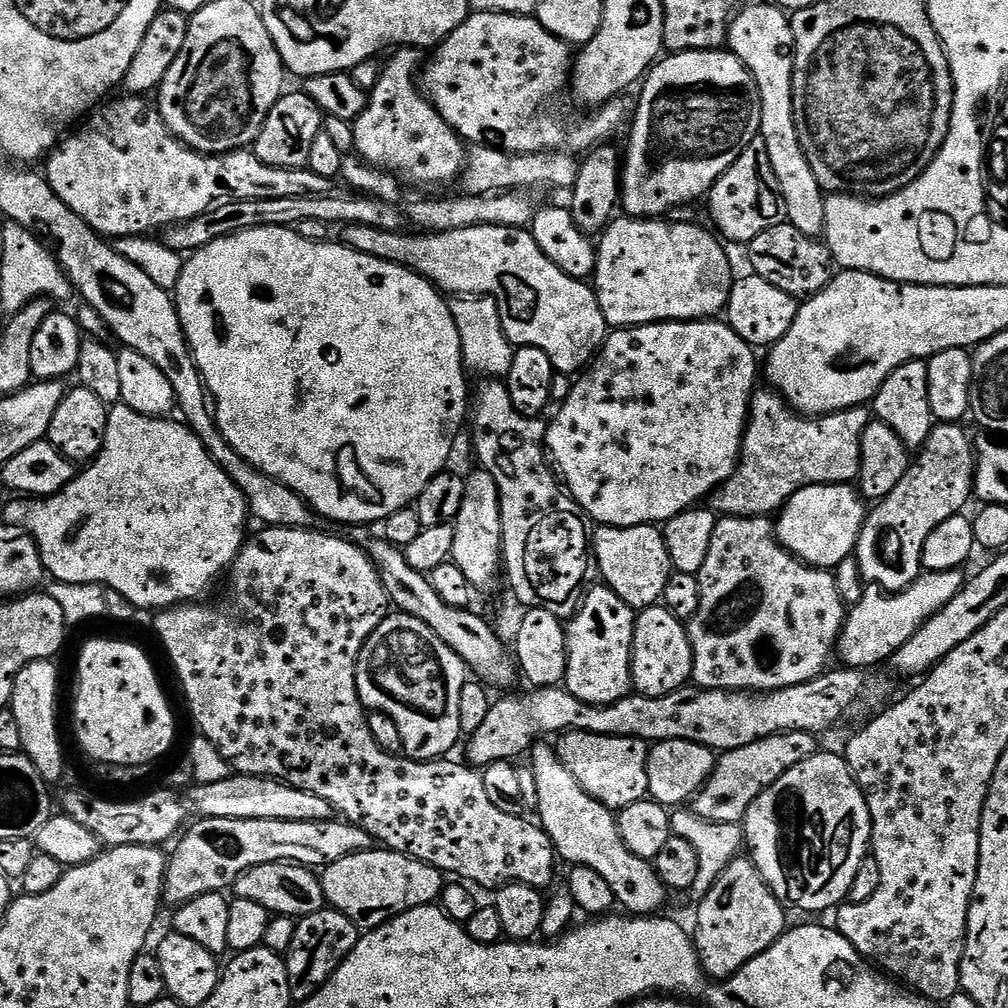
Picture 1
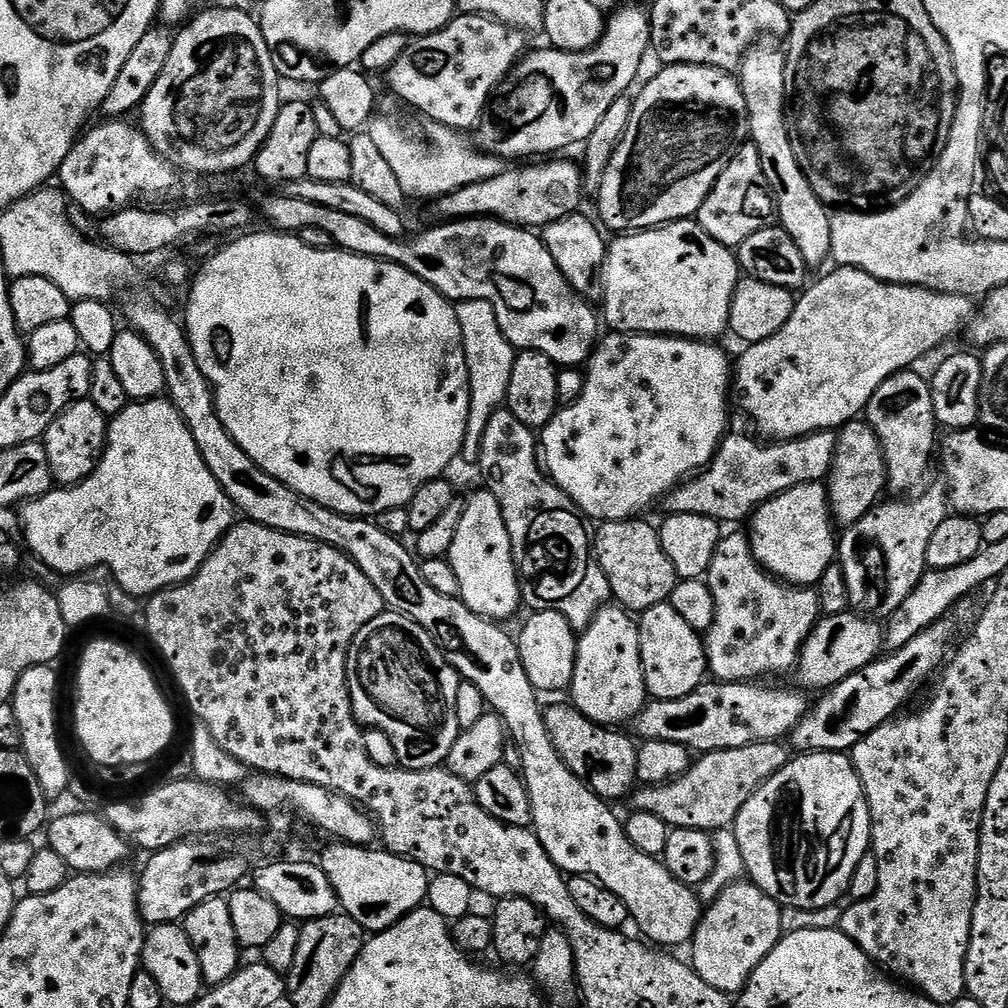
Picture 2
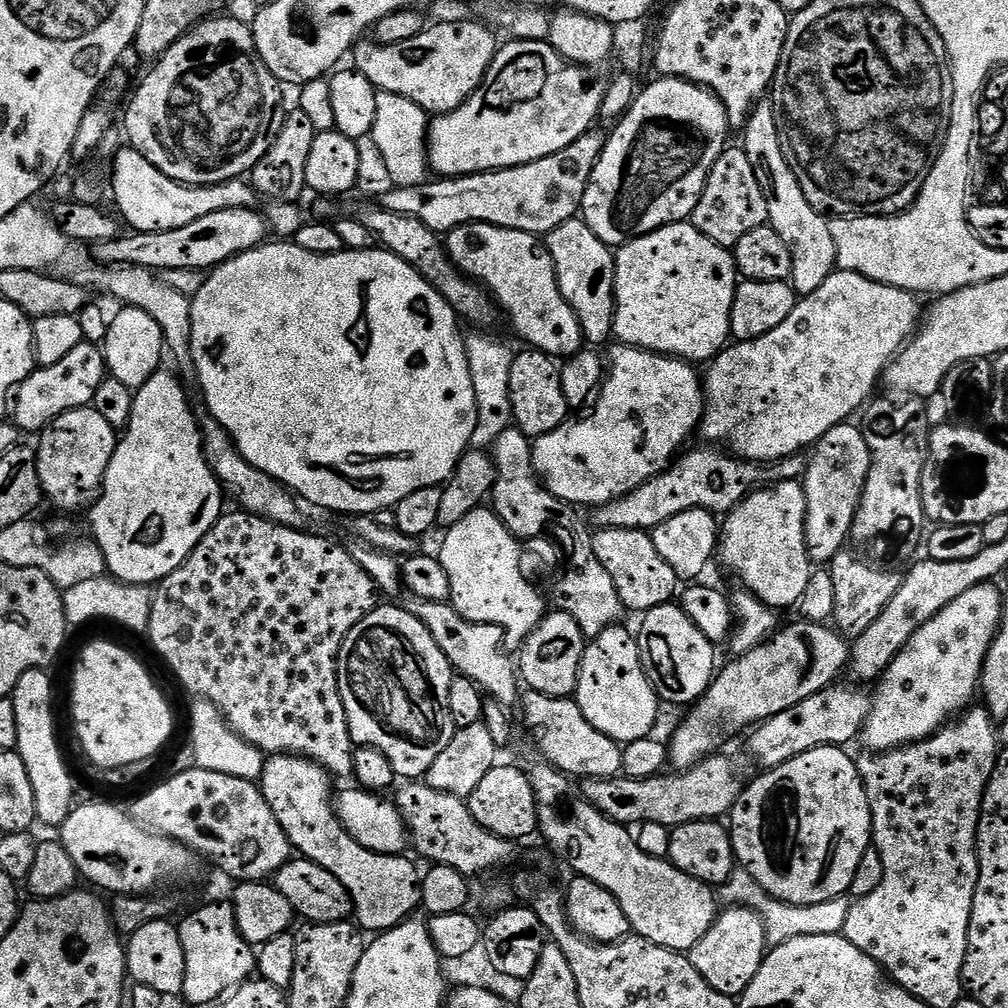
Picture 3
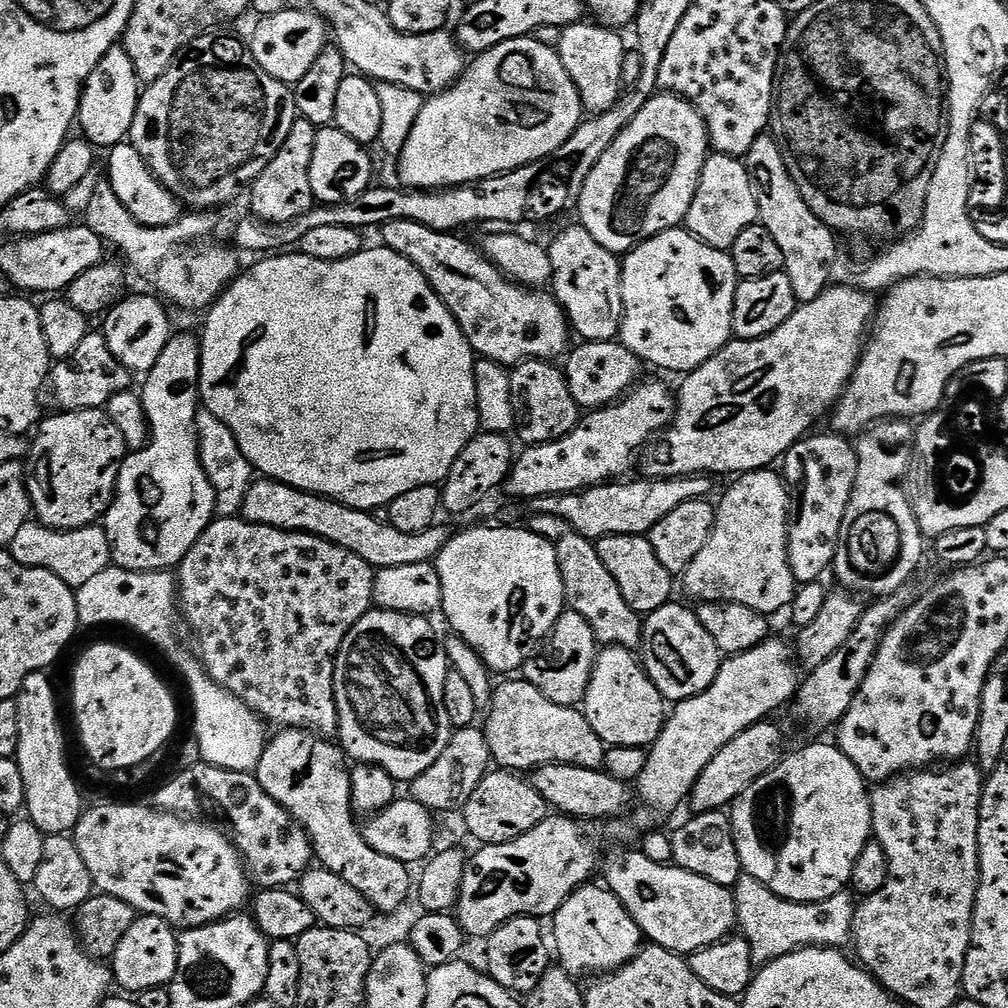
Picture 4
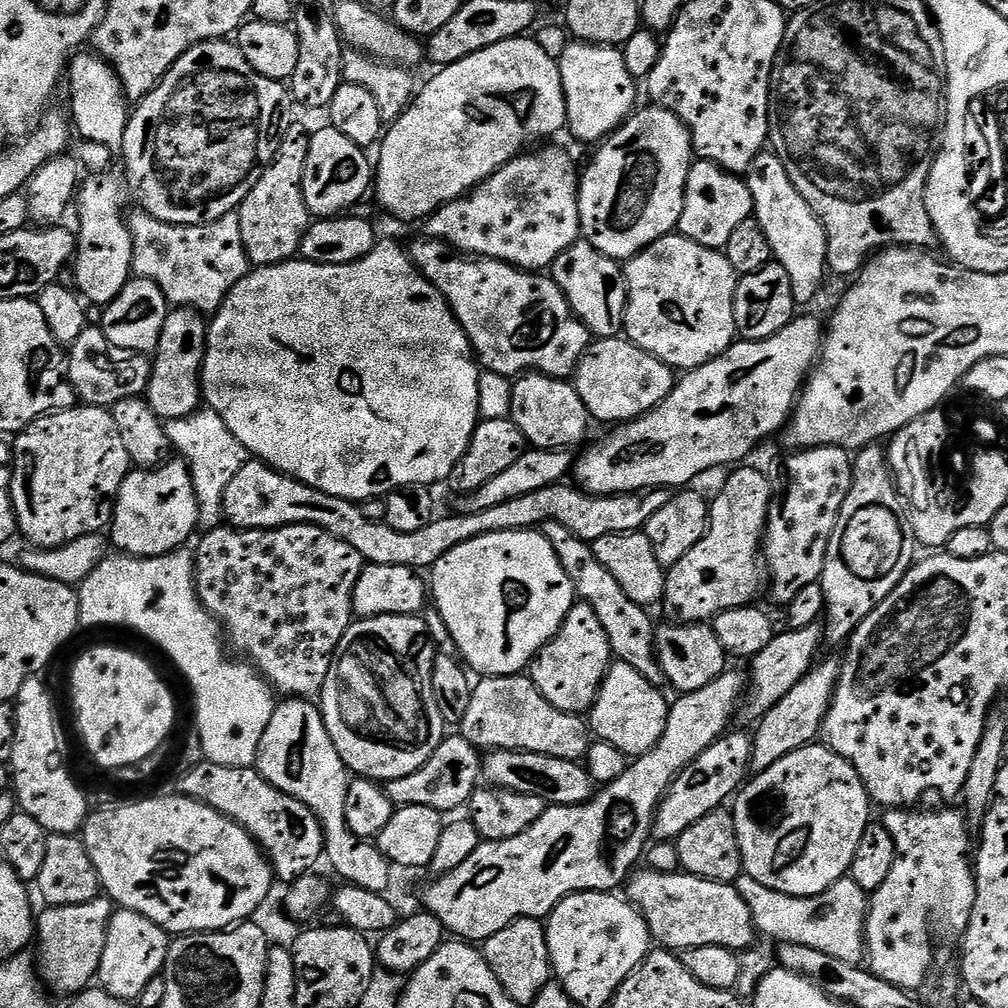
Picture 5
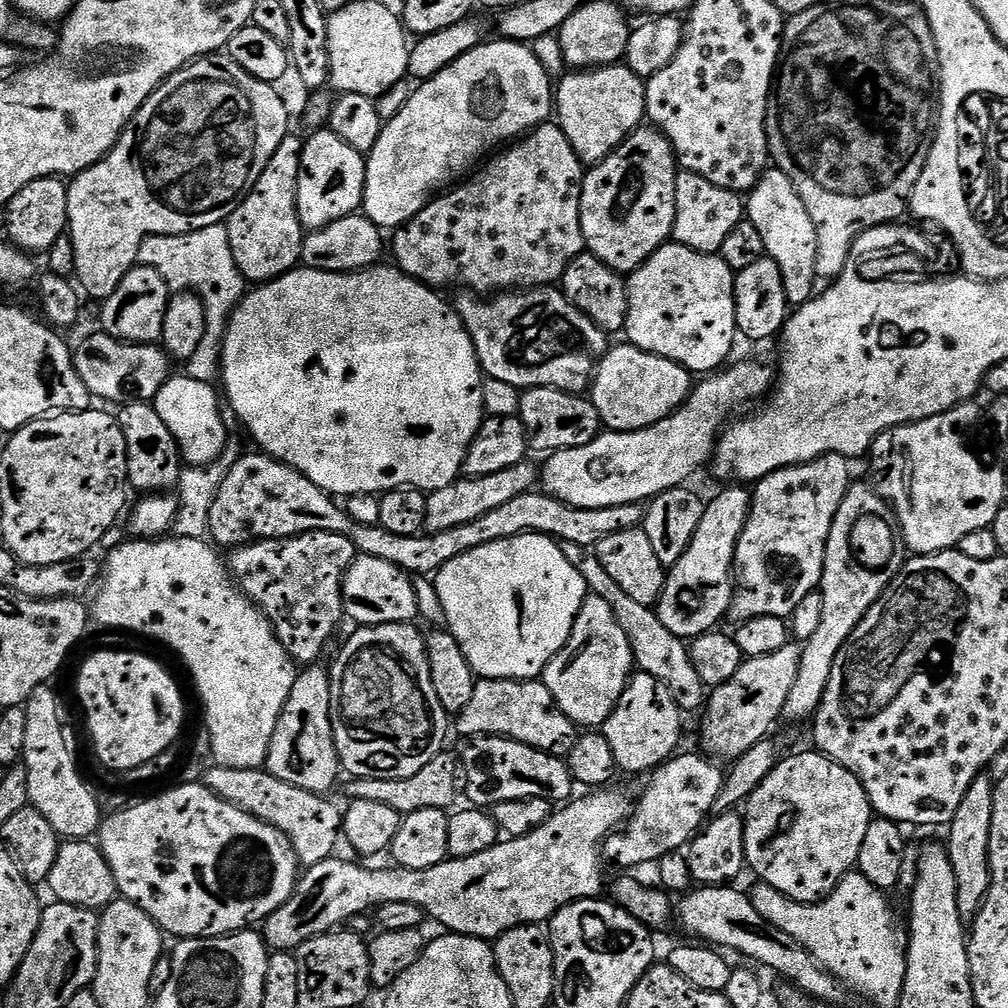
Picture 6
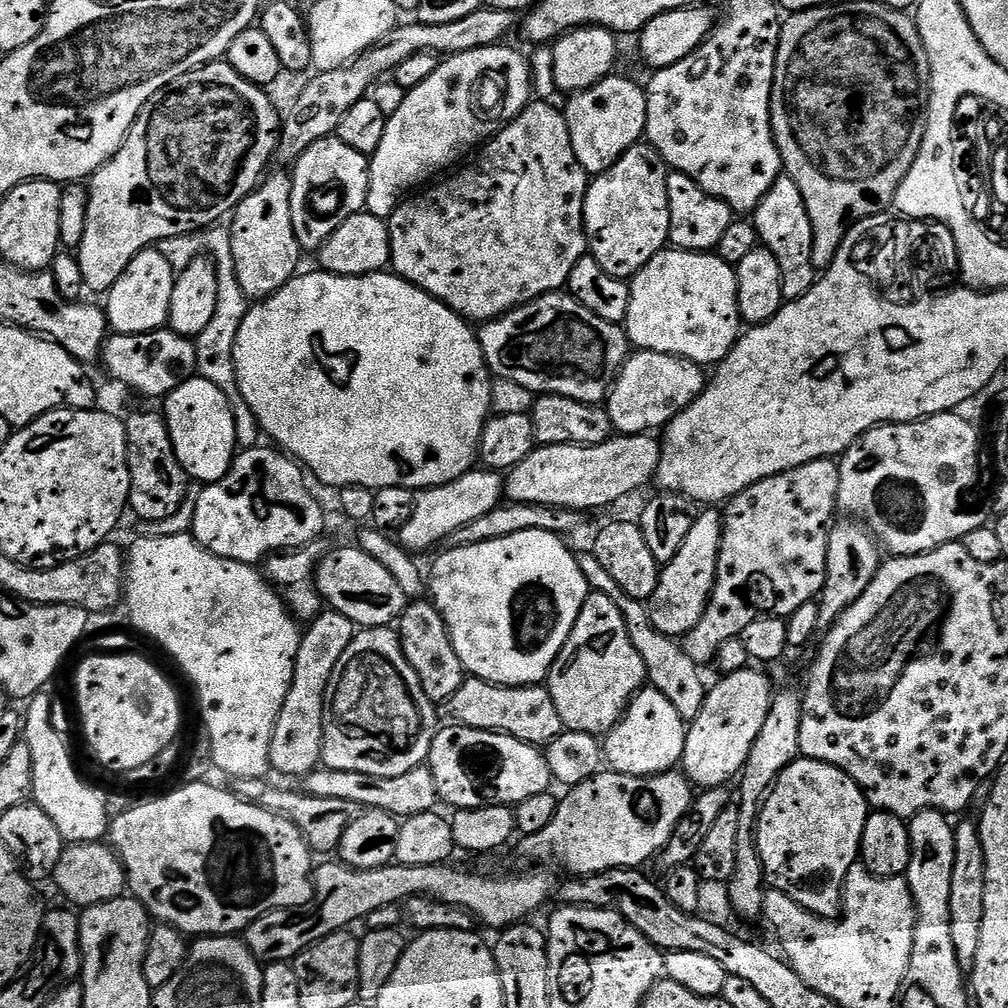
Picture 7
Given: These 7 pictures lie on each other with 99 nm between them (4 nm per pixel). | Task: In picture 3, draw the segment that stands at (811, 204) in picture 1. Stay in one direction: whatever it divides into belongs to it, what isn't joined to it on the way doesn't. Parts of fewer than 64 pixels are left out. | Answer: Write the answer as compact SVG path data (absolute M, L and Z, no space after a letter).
M760 102L753 107L748 123L742 129L744 141L742 147L746 158L750 158L750 166L754 166L754 178L758 178L758 186L762 186L762 194L766 194L768 207L768 224L790 246L790 258L794 258L794 270L790 281L797 297L803 298L814 294L826 278L837 271L834 238L830 238L828 220L806 202L806 194L802 194L802 186L788 164L784 143L780 140L778 126L774 118L771 103Z

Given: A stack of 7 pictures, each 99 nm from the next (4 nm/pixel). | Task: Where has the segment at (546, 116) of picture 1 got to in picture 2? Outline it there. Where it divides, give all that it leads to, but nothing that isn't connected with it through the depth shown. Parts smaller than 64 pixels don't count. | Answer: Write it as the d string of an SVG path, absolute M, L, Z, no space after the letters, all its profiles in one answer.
M460 14L442 30L431 32L429 36L415 37L402 58L398 58L398 62L394 62L394 66L388 69L386 79L400 99L405 100L410 107L417 108L422 115L429 116L434 123L441 124L441 129L472 130L481 123L494 93L508 79L508 73L525 55L524 40L525 33L493 20L490 16Z

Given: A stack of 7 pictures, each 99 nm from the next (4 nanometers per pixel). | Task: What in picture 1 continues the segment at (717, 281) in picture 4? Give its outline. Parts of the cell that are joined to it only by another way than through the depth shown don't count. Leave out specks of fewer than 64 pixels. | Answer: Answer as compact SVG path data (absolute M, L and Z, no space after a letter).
M660 218L620 219L613 219L604 229L596 250L594 287L609 326L637 328L640 324L706 320L719 317L727 309L734 275L724 253L725 245L715 235L710 236L694 224L663 224L665 221Z

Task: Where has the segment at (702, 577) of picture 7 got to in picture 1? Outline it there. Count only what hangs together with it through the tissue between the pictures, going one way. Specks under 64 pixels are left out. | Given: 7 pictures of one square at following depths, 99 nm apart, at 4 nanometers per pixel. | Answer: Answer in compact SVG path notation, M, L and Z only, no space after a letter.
M815 484L798 490L784 503L774 531L781 546L797 560L814 568L835 570L838 562L855 553L865 515L865 501L852 484Z

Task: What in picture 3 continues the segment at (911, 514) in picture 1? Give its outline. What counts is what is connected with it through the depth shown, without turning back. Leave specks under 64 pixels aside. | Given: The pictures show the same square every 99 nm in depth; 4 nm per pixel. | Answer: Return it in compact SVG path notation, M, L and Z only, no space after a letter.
M851 550L838 553L830 563L830 571L834 578L834 614L832 620L835 627L845 637L855 638L860 636L874 622L878 622L878 614L886 610L890 598L898 594L900 589L901 573L883 572L864 560L859 560Z

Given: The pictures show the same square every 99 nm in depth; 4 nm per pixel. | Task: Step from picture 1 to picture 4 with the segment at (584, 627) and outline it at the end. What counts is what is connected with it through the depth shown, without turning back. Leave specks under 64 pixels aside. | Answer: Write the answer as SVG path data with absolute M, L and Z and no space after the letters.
M604 646L596 653L582 711L594 734L598 734L605 745L647 749L664 729L666 701L658 686L654 686L654 682L648 677L643 663L633 649Z

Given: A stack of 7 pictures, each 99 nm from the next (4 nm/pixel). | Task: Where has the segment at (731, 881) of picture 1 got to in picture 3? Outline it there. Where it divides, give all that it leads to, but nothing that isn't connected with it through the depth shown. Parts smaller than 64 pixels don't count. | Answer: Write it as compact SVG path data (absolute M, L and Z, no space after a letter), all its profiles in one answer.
M728 906L717 915L714 926L698 938L698 942L688 951L688 961L718 990L718 994L726 994L733 998L740 997L754 982L754 974L764 964L764 957L769 951L768 935L764 929L764 919L753 908L737 908Z

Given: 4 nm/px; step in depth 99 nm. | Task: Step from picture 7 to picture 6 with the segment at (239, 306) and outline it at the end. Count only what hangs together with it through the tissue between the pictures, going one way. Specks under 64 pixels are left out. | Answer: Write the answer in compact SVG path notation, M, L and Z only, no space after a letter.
M224 224L206 226L186 234L173 236L148 236L138 250L138 261L145 268L158 270L169 282L184 280L183 287L196 293L204 304L204 333L202 342L183 361L183 375L194 382L215 385L220 380L222 350L232 312L246 295L246 281L234 262L230 238Z

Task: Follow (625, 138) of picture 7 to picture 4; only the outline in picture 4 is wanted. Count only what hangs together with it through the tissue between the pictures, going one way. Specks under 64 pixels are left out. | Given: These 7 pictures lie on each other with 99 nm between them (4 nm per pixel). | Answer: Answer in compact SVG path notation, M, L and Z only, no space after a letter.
M595 22L571 24L560 33L560 61L570 74L584 104L585 113L595 114L610 110L622 91L622 62L626 45L619 31Z

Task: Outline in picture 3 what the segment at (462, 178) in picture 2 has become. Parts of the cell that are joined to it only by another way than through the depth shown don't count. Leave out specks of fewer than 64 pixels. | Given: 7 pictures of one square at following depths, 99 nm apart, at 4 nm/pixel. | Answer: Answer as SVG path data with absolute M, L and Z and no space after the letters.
M377 91L378 106L374 113L374 126L370 143L380 151L384 159L382 171L390 174L395 187L418 186L425 183L430 176L428 162L428 126L429 113L422 110L410 98L402 98L398 94Z

